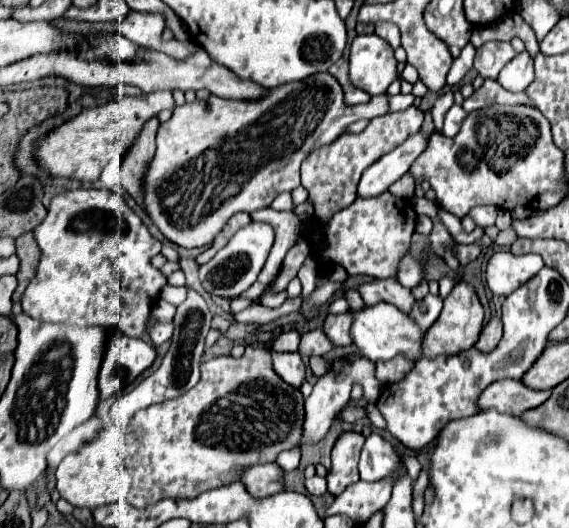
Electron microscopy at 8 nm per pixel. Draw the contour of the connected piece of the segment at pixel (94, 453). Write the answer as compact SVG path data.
M113 427L103 429L95 441L83 445L79 451L69 453L57 467L57 491L75 507L97 509L101 505L111 505L125 501L131 489L131 477L123 469L123 439Z

